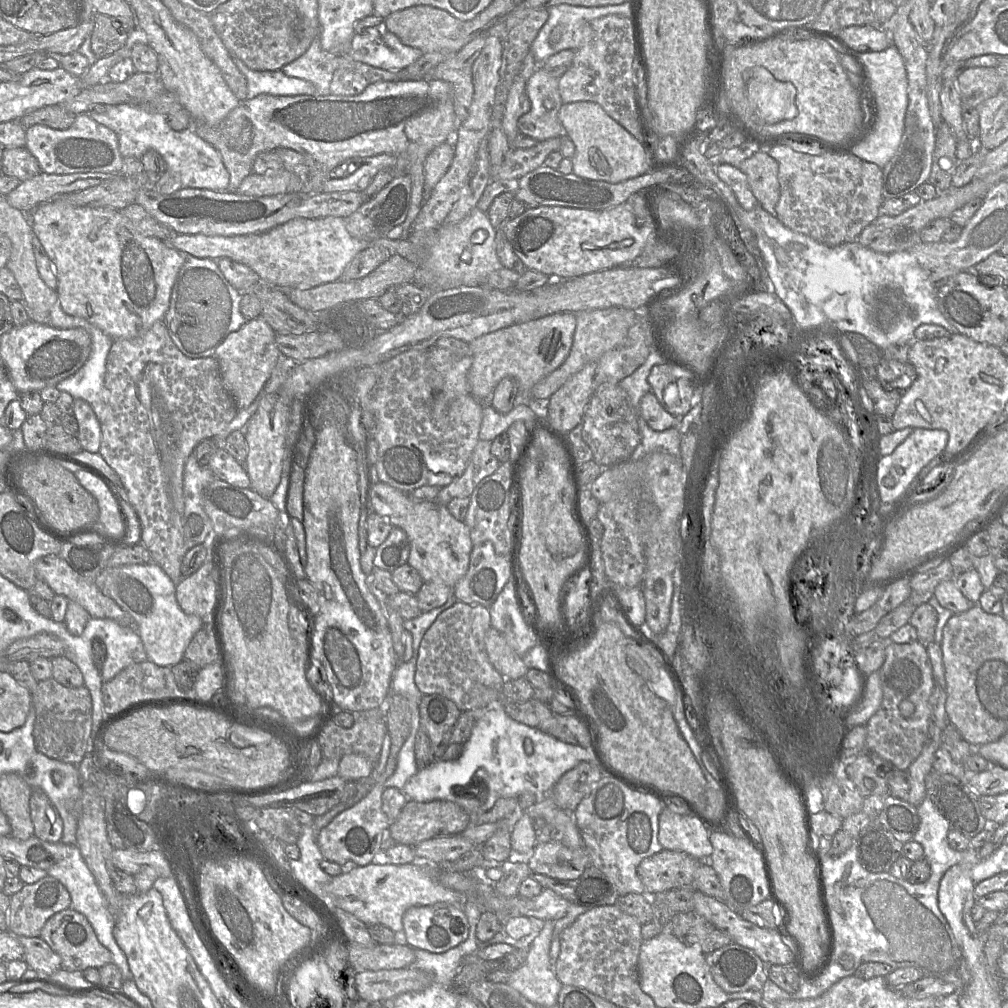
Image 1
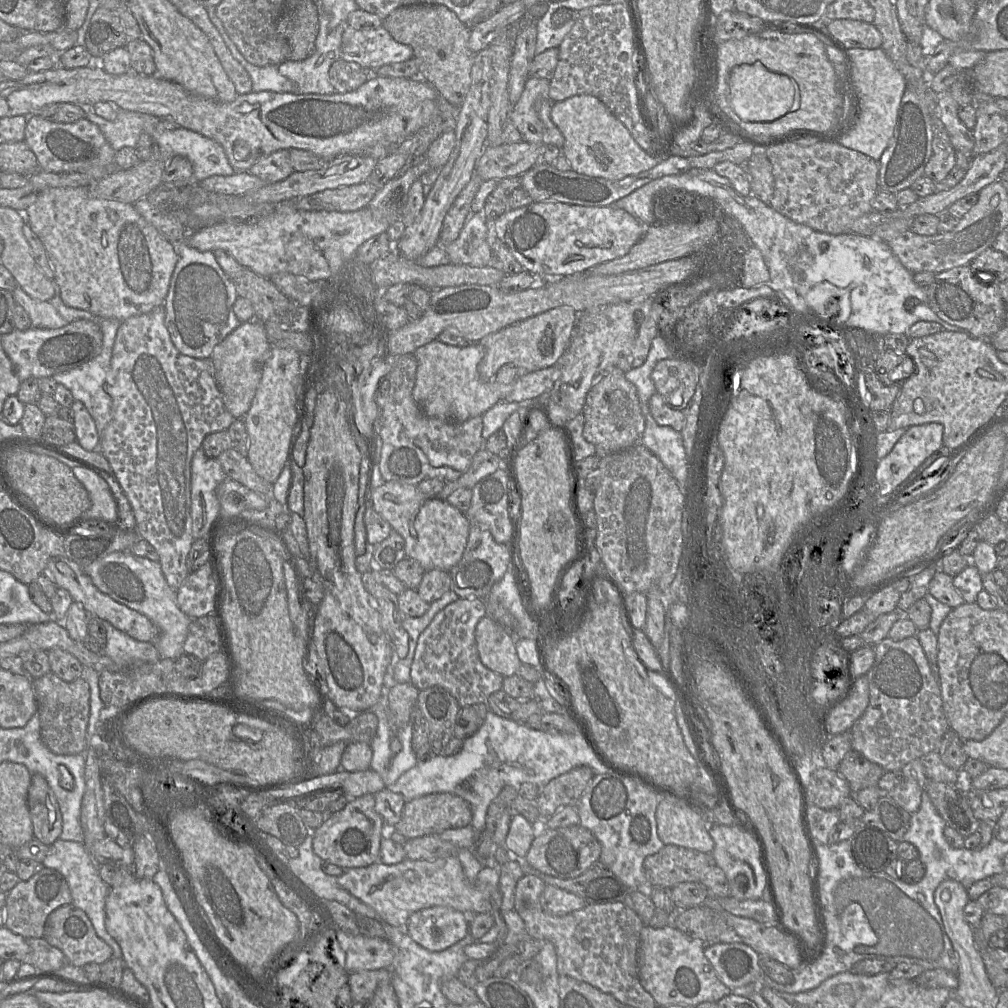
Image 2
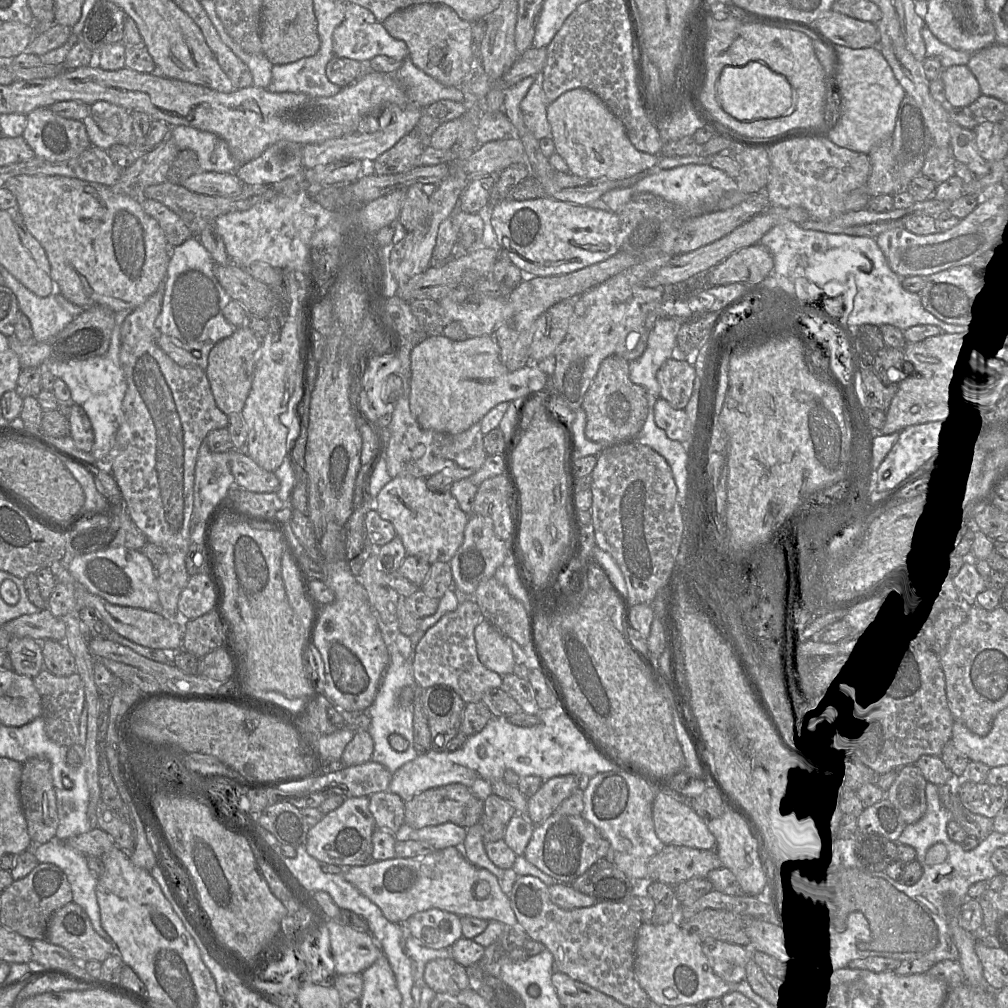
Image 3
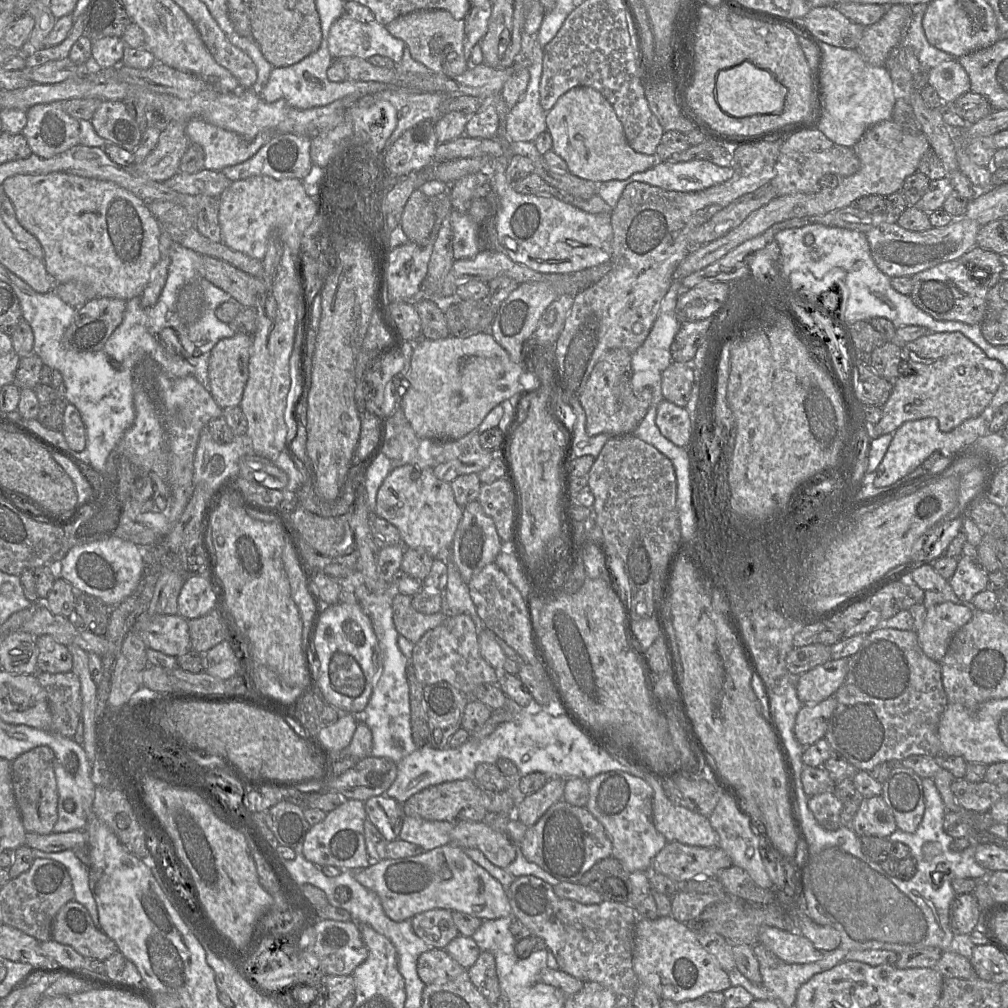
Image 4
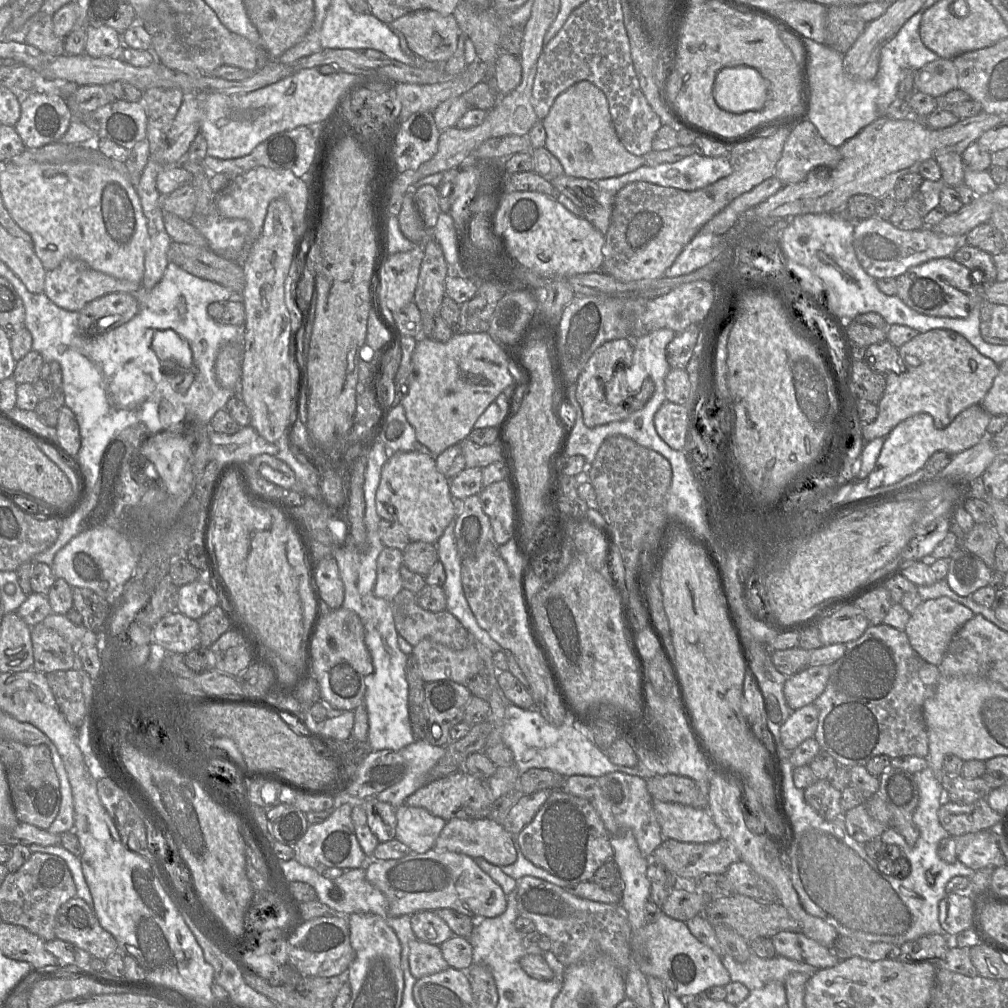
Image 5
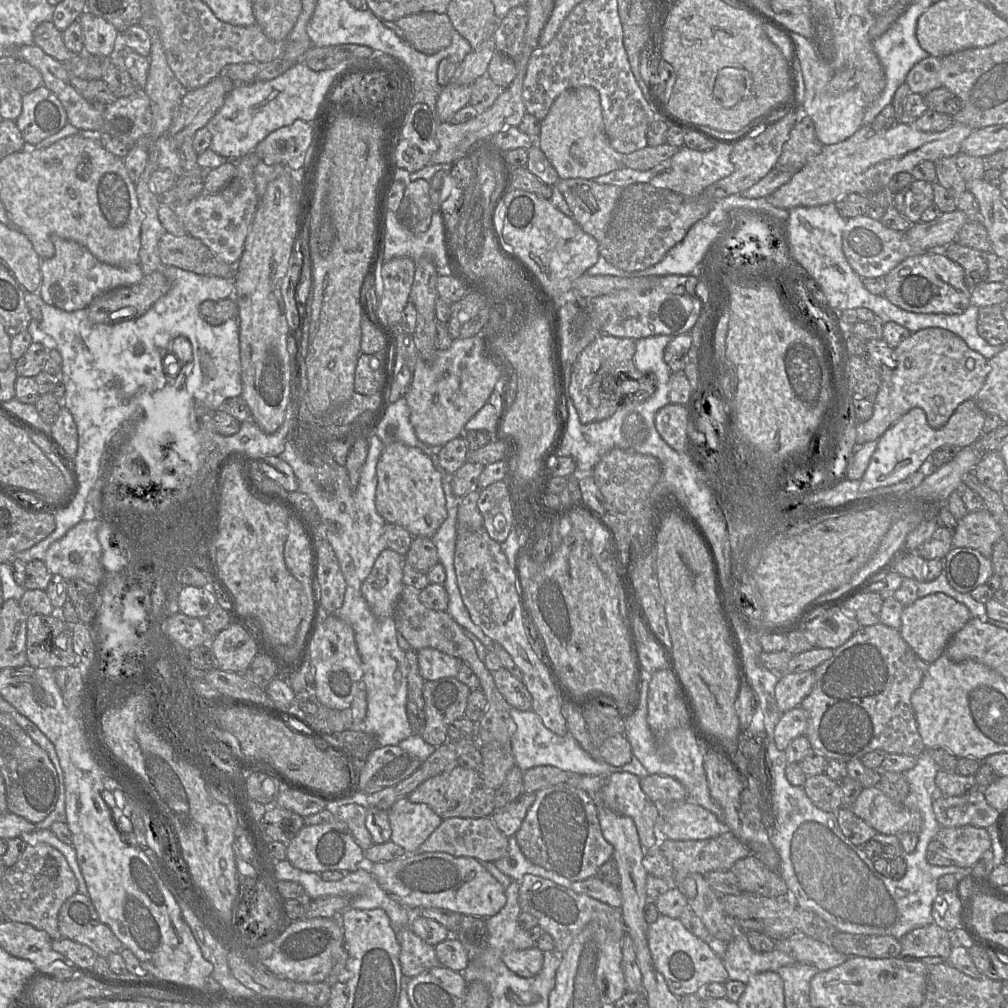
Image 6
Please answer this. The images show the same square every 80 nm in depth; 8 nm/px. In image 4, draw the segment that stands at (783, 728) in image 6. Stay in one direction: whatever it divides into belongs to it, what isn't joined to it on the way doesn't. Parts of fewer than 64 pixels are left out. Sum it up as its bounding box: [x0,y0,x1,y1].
[794,696,837,747]

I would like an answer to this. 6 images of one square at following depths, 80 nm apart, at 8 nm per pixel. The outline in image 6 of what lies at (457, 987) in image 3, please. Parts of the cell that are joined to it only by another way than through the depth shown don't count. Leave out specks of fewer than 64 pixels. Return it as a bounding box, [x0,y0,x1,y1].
[397,927,441,978]

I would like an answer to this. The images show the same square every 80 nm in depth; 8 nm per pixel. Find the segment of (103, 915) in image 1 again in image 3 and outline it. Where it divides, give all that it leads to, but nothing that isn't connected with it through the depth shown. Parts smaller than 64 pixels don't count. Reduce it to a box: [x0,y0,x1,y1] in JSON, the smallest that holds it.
[33,837,119,953]

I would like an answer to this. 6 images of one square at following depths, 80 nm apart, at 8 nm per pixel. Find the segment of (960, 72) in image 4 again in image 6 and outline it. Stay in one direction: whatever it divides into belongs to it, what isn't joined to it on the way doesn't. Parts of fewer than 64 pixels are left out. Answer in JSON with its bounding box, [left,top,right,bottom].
[905,56,942,94]

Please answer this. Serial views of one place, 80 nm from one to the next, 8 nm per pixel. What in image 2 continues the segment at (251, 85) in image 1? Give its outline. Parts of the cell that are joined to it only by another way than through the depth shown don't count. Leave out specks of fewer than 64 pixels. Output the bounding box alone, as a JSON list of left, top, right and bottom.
[206,7,296,93]

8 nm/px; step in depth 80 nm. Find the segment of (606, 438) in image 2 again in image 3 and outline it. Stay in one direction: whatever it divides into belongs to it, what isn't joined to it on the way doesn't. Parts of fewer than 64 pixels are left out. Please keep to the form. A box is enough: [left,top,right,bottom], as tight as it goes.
[582,355,648,447]

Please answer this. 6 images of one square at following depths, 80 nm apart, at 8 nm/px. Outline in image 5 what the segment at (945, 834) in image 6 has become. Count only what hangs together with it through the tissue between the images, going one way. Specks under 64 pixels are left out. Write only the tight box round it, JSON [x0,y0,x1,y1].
[954,830,1006,871]

